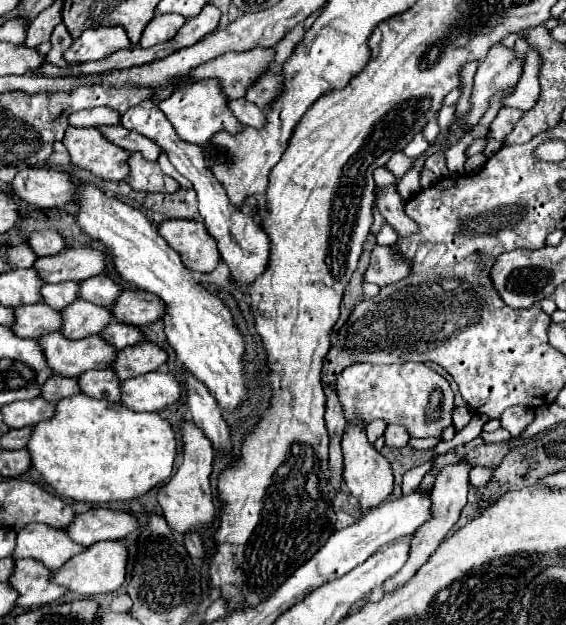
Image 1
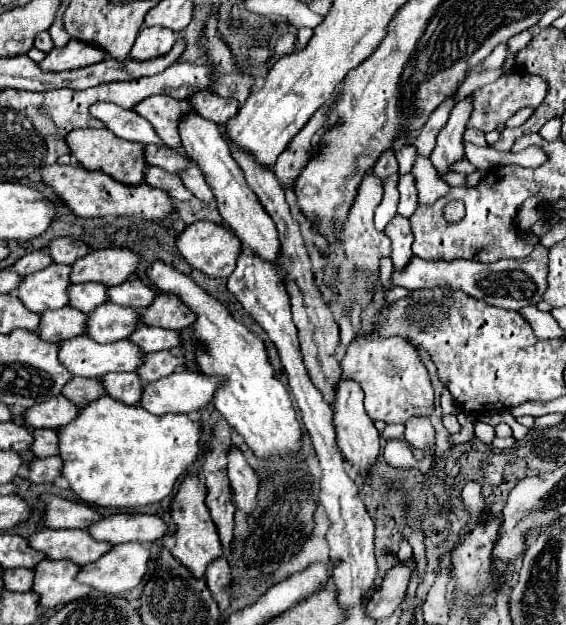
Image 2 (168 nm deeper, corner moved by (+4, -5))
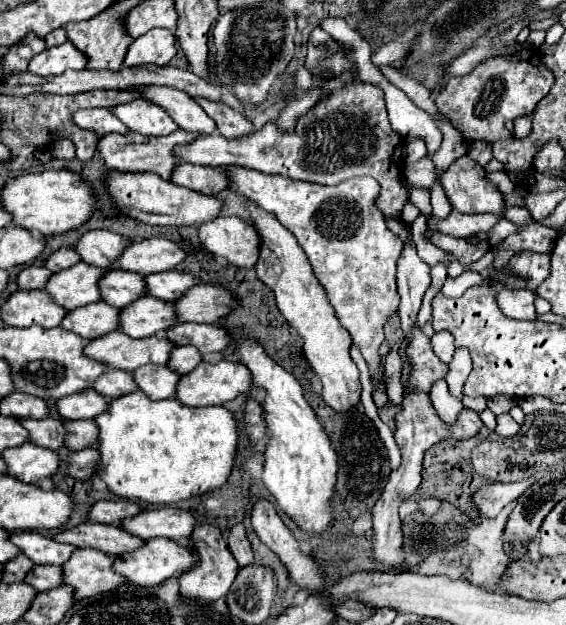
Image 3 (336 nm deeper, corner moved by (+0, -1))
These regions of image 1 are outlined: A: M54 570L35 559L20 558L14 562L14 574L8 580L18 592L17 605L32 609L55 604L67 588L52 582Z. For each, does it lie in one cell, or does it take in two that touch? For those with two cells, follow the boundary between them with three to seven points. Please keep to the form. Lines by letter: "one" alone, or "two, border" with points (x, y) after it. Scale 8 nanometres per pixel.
A: one

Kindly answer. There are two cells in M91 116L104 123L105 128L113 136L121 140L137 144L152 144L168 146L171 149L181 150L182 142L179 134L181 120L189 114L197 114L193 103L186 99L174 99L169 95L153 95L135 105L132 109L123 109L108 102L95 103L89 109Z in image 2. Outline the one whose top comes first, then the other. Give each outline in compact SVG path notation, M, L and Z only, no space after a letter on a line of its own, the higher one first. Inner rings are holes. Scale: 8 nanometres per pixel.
M165 94L149 96L132 109L149 121L164 146L175 150L182 148L179 134L181 120L189 114L197 114L189 98L174 99Z
M108 102L95 103L89 109L91 116L104 123L113 136L137 144L164 146L162 139L145 117L133 109L123 109Z

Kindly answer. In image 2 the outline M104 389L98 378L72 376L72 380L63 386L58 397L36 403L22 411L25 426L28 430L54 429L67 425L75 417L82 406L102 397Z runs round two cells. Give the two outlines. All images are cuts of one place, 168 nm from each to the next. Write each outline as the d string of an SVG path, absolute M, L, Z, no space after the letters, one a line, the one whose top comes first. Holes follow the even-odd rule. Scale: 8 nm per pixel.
M72 376L72 380L63 386L61 394L62 397L67 398L80 409L82 406L87 406L90 401L102 397L104 389L101 387L98 378Z
M59 394L48 401L36 403L22 411L28 430L54 429L67 425L77 417L79 408Z

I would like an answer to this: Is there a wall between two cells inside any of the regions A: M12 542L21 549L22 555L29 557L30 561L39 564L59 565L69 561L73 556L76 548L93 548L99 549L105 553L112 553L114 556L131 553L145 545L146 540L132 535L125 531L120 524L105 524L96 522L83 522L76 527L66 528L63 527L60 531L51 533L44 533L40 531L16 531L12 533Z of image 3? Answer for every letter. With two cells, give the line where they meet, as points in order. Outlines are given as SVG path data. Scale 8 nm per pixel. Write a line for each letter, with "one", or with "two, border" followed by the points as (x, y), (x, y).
A: two, border (53, 535), (56, 540), (69, 543), (75, 548)

